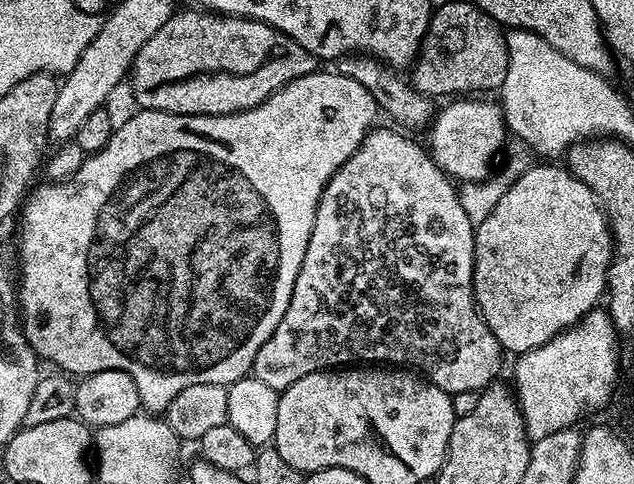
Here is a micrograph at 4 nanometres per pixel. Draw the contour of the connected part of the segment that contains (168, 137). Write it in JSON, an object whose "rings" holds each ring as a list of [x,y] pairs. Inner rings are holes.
{"rings":[[[316,71],[305,75],[301,79],[293,79],[285,88],[278,89],[272,97],[265,99],[257,107],[246,109],[240,113],[230,113],[229,115],[177,115],[176,113],[166,113],[156,109],[139,109],[135,111],[135,114],[124,125],[121,125],[121,123],[116,124],[114,133],[108,139],[108,142],[95,153],[84,156],[81,167],[70,179],[62,183],[46,183],[47,185],[41,186],[40,189],[32,188],[25,204],[22,206],[21,217],[23,213],[23,226],[19,229],[19,253],[17,252],[17,312],[25,339],[31,345],[36,357],[44,362],[52,361],[56,370],[62,371],[67,375],[76,375],[75,373],[86,375],[88,373],[96,373],[102,369],[125,371],[133,379],[133,383],[137,383],[137,395],[139,396],[140,406],[151,415],[162,414],[166,410],[167,405],[173,403],[173,395],[177,395],[177,391],[185,391],[185,387],[193,387],[193,383],[223,383],[228,380],[227,373],[235,373],[231,375],[250,374],[255,363],[257,351],[261,351],[263,344],[271,338],[277,323],[281,323],[281,319],[289,307],[289,299],[293,295],[295,280],[299,274],[301,263],[305,259],[309,235],[315,222],[315,212],[319,206],[323,189],[327,185],[327,180],[355,154],[357,147],[361,147],[361,143],[376,124],[375,116],[379,117],[380,113],[379,105],[374,101],[374,96],[357,79],[347,78],[336,71],[330,71],[330,73]],[[251,189],[267,204],[267,209],[271,212],[272,219],[275,220],[275,226],[259,225],[259,201],[257,198],[251,197]]]}

